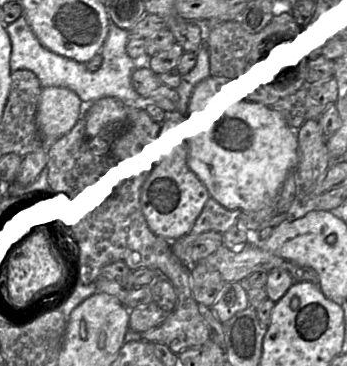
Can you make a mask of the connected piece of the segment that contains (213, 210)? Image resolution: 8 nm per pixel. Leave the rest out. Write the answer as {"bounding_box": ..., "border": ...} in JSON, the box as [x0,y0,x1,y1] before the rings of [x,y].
{"bounding_box":[188,197,240,235],"border":[[[210,197],[188,234],[199,235],[206,231],[224,233],[237,222],[240,212],[226,209]]]}

